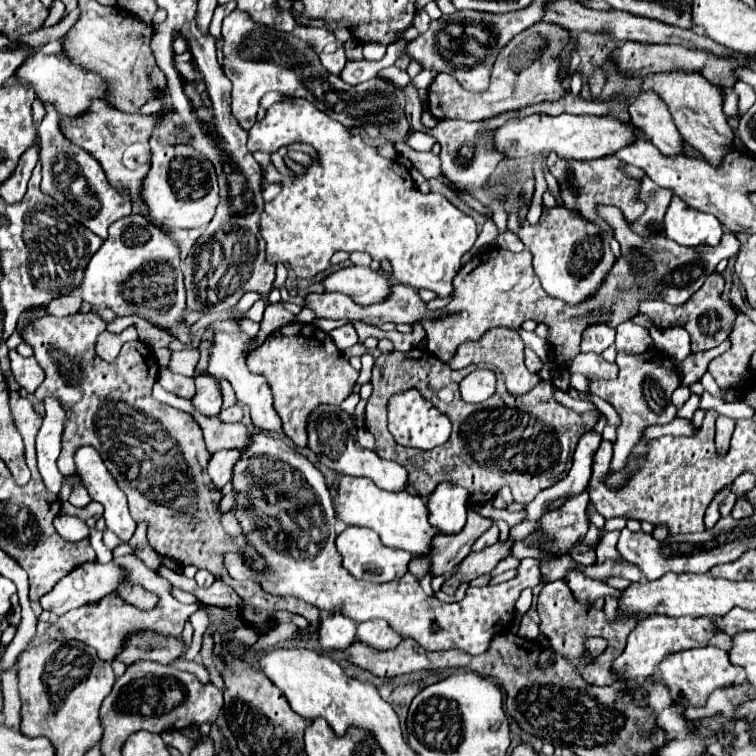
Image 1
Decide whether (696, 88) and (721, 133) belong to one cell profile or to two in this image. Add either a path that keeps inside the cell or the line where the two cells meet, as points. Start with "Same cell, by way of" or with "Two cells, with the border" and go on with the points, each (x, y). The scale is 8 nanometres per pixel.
Same cell, by way of (711, 110)

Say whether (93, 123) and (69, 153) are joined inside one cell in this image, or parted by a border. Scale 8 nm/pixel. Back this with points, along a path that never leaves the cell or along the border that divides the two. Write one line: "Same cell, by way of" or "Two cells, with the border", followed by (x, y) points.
Two cells, with the border (60, 116), (59, 126), (61, 132), (65, 135), (65, 138), (67, 138), (67, 140), (70, 140), (73, 144), (76, 144), (80, 147)

